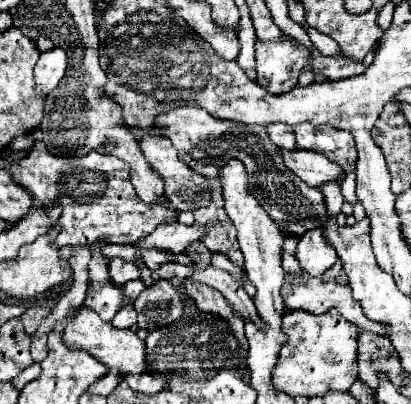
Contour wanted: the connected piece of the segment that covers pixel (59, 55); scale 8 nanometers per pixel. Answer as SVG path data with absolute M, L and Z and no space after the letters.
M51 49L47 53L41 53L37 65L35 65L35 91L39 97L49 95L59 81L63 79L67 69L67 55L63 49Z

